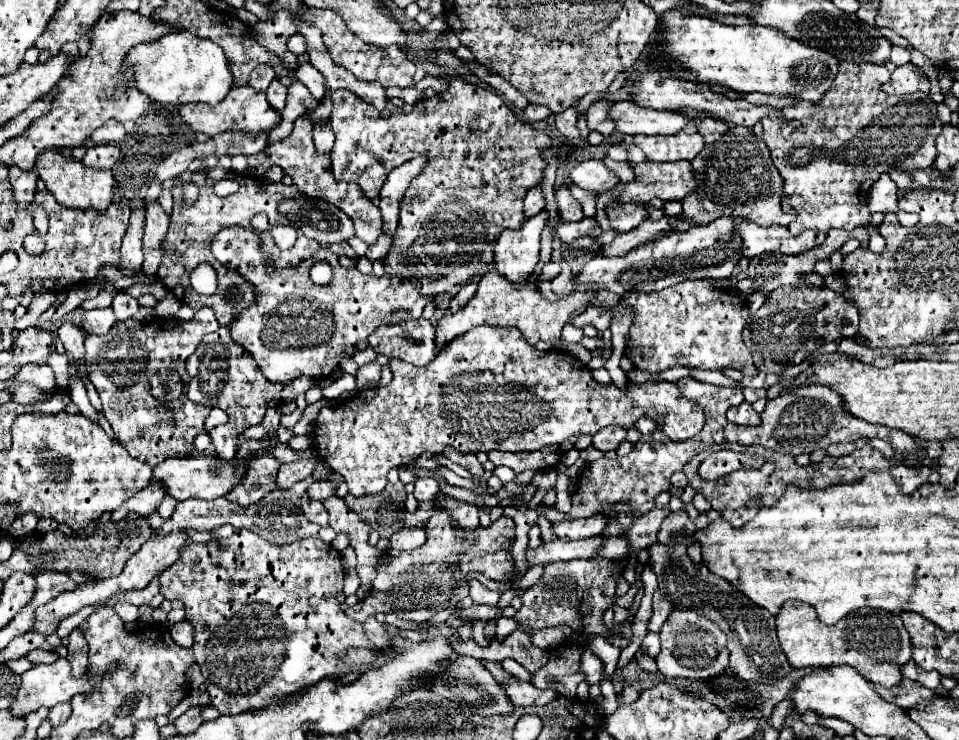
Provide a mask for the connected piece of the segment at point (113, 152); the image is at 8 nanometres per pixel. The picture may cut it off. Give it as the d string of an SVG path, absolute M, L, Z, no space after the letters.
M89 146L83 158L83 164L95 170L113 168L119 156L121 156L121 150L117 146Z

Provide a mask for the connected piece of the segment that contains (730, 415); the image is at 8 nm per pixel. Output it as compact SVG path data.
M741 402L739 406L733 406L727 410L727 420L741 426L759 426L759 414L753 410L749 402Z

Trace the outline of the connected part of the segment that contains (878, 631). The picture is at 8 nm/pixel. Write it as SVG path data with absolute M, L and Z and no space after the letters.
M787 600L775 616L777 636L793 668L849 664L871 684L893 688L901 682L901 666L911 660L911 640L899 614L881 608L863 608L847 614L841 622L827 626L819 622L815 608L799 600Z

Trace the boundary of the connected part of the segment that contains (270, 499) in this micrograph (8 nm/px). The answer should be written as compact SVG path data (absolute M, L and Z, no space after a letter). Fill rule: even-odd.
M307 478L303 482L297 482L289 490L273 490L273 492L267 492L259 502L255 502L253 506L247 506L247 508L243 508L243 506L239 506L235 502L229 502L225 496L223 498L215 498L215 500L189 498L189 500L177 502L175 514L169 520L165 520L155 530L155 534L165 536L165 534L169 534L173 530L185 530L185 528L193 528L193 530L199 530L199 532L211 532L217 526L231 524L233 528L247 528L247 530L251 530L255 534L261 534L261 538L267 538L269 542L275 542L275 544L291 544L291 542L295 542L295 538L317 534L317 530L321 528L317 524L307 522L307 518L303 518L303 514L299 510L299 498L307 490L307 486L311 486L311 484L313 484L313 480Z

